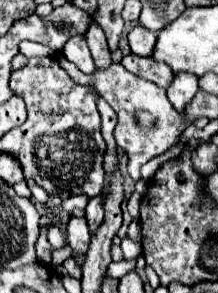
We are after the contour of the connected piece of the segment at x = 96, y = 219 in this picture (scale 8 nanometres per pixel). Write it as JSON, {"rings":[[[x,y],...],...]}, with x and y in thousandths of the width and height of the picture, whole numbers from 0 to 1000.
{"rings":[[[450,662],[440,676],[422,676],[394,703],[394,751],[404,751],[404,771],[413,771],[413,792],[440,792],[440,778],[459,771],[468,758],[468,737],[477,737],[477,710],[468,710],[468,662]]]}

